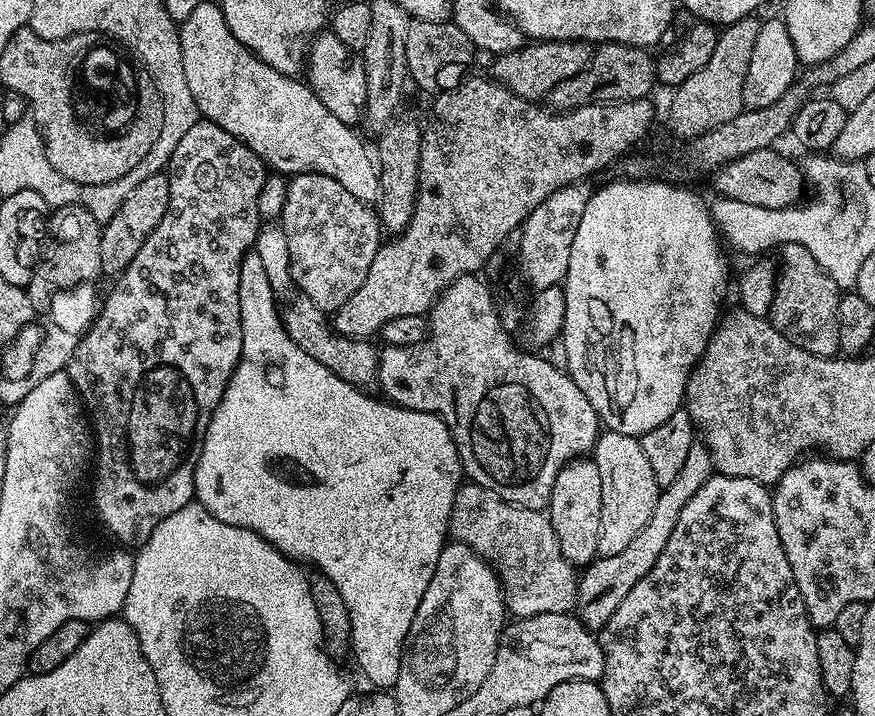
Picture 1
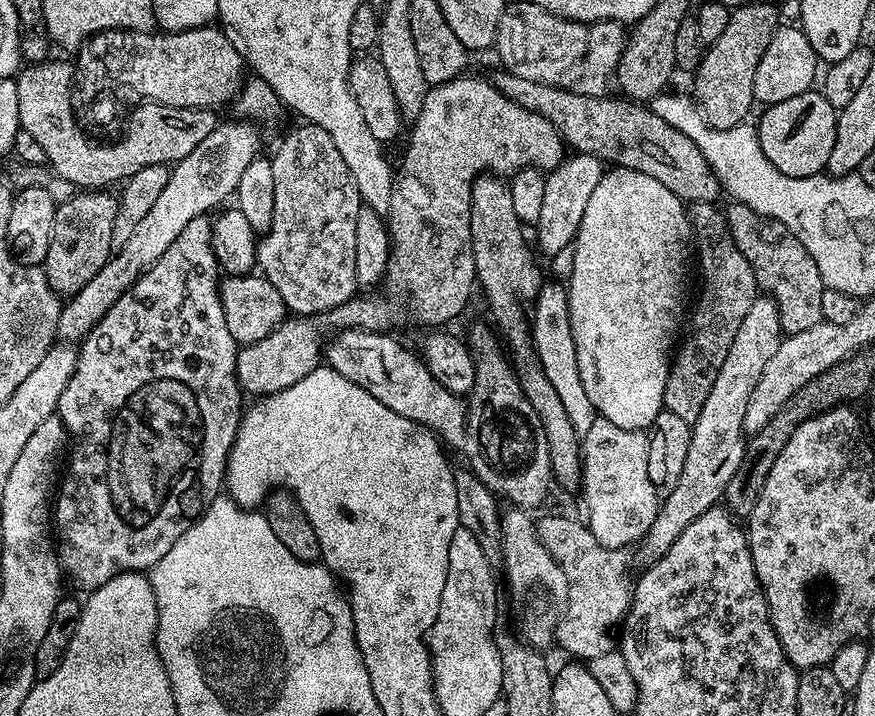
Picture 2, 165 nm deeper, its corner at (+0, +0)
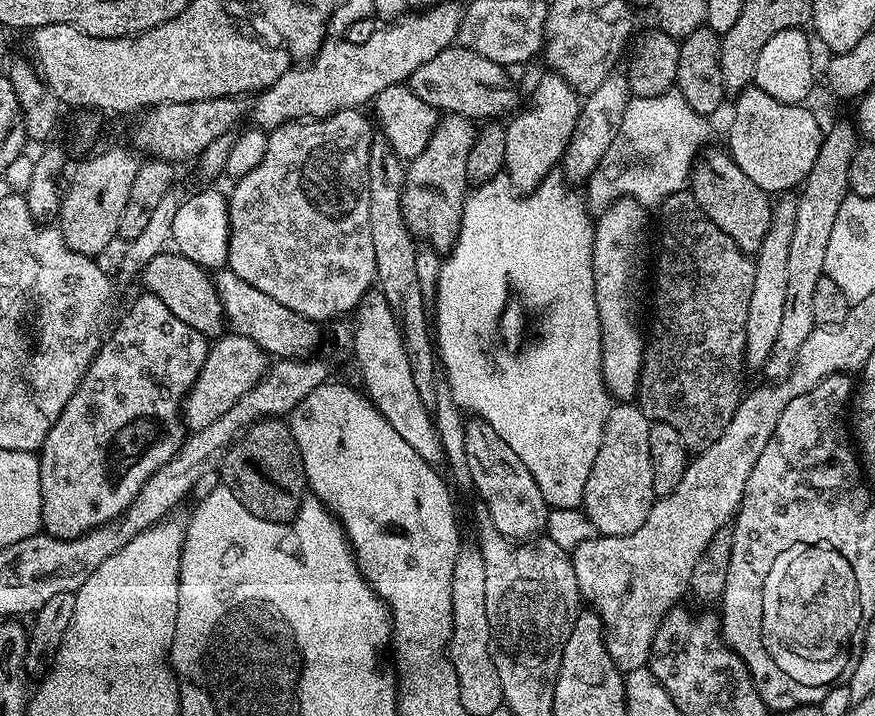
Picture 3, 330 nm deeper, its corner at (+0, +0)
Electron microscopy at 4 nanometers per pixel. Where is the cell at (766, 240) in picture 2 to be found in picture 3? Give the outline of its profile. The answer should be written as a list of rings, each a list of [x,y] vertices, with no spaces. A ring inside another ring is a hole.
[[[705,147],[692,165],[692,196],[698,206],[702,206],[706,218],[710,218],[710,222],[714,222],[714,226],[718,226],[722,234],[734,238],[734,242],[743,252],[755,254],[770,230],[773,201],[769,193],[754,186],[754,182],[750,182],[750,178],[746,178],[746,174],[738,170],[738,166],[723,147],[712,147]]]

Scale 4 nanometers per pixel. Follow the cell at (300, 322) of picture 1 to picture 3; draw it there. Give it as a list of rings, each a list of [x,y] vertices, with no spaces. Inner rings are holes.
[[[165,250],[158,253],[139,273],[138,280],[144,283],[145,293],[158,297],[166,302],[166,310],[174,314],[174,318],[182,318],[195,332],[203,336],[216,338],[225,331],[226,313],[220,295],[216,292],[213,277],[205,269],[200,268],[190,258],[181,256],[175,250]]]

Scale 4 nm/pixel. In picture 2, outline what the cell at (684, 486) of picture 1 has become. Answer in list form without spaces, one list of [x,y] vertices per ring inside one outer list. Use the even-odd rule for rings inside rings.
[[[757,295],[756,300],[750,302],[749,312],[742,317],[730,350],[726,350],[722,370],[718,370],[718,379],[702,405],[702,414],[691,421],[690,454],[686,454],[678,486],[674,486],[674,490],[670,490],[670,494],[661,499],[654,526],[650,526],[639,543],[638,554],[643,565],[651,566],[661,560],[666,550],[670,550],[670,546],[678,542],[678,534],[682,534],[682,530],[686,530],[686,526],[690,526],[694,518],[702,518],[706,510],[717,507],[723,501],[720,499],[723,498],[728,483],[739,474],[740,467],[744,464],[744,423],[750,394],[754,394],[754,386],[758,386],[758,378],[762,378],[766,362],[770,362],[774,350],[778,350],[781,339],[778,306],[769,296]]]

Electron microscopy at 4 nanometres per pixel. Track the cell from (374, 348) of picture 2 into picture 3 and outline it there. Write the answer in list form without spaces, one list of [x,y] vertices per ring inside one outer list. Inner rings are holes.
[[[227,266],[215,273],[214,283],[216,292],[220,295],[220,300],[224,304],[227,327],[235,335],[250,338],[272,358],[308,358],[315,353],[312,351],[320,344],[321,325],[317,321],[307,320],[305,316],[290,311],[286,306],[282,306],[282,302],[274,302],[274,298],[270,298],[270,294],[262,294],[262,290],[250,286],[250,282],[242,282],[242,278],[238,278],[233,274],[232,269]]]

